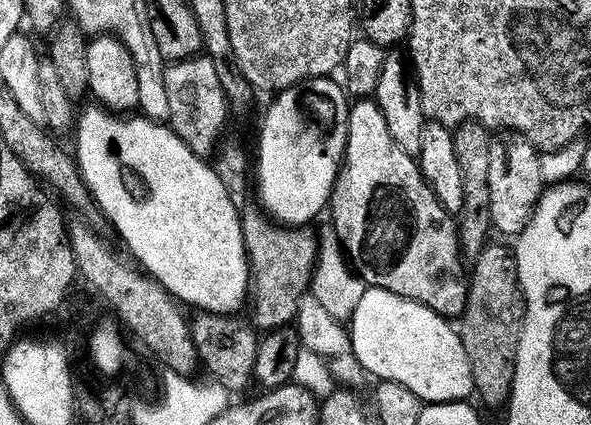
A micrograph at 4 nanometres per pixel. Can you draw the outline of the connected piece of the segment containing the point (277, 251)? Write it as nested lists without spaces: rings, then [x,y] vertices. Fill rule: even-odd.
[[[258,208],[255,209],[244,212],[241,217],[243,238],[247,244],[247,260],[251,262],[249,321],[259,331],[282,329],[294,322],[299,301],[310,290],[319,251],[317,237],[307,227],[272,223],[261,216]]]

